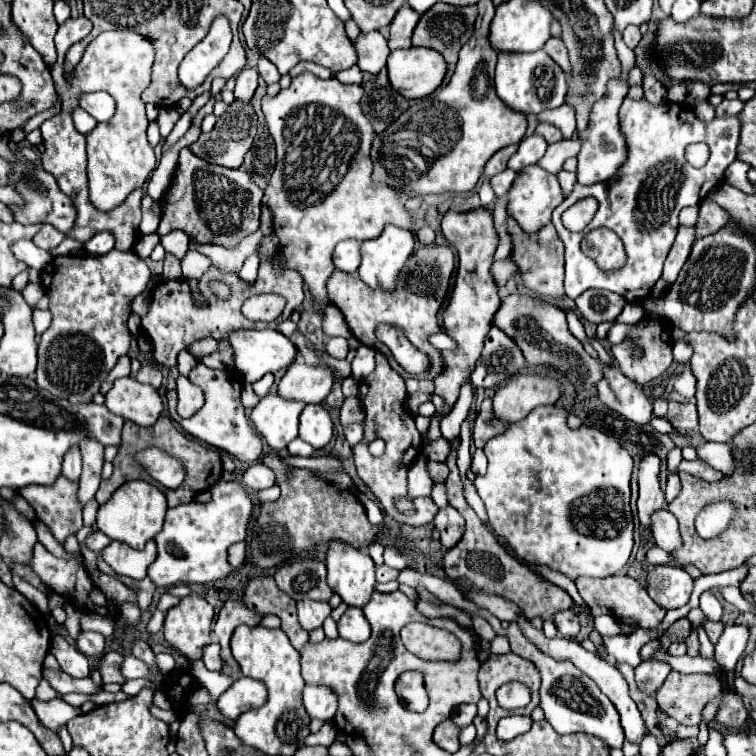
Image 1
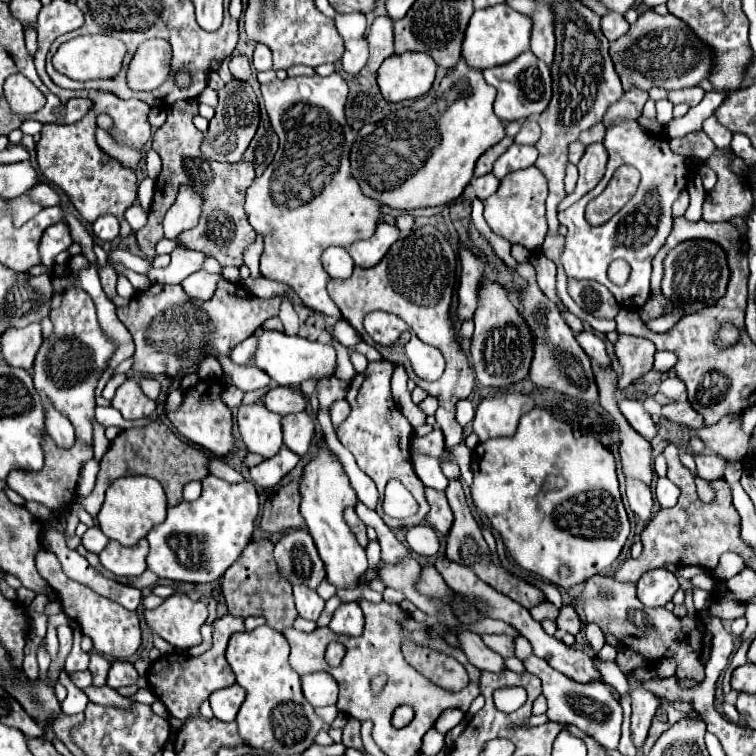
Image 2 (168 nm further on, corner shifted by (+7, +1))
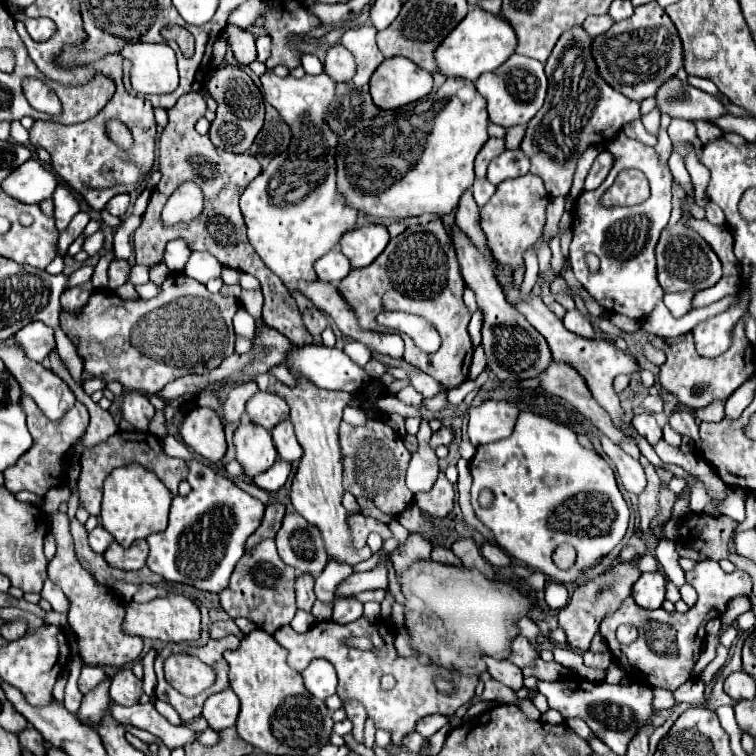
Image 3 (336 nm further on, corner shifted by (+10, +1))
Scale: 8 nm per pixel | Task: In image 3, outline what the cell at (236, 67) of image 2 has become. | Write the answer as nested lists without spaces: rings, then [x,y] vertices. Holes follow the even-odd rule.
[[[226,26],[222,36],[228,40],[232,52],[234,52],[234,58],[240,62],[240,64],[250,64],[256,60],[256,38],[254,34],[246,32],[244,28],[238,28],[238,26]]]

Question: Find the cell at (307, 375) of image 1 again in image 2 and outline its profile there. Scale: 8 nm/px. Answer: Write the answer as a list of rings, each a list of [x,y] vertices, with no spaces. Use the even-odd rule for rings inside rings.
[[[277,386],[265,394],[265,406],[281,416],[301,412],[307,406],[305,396],[295,386]]]

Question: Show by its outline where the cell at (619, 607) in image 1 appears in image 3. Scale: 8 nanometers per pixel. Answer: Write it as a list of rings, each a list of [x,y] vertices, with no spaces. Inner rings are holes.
[[[714,560],[698,562],[690,572],[686,572],[686,582],[696,588],[698,602],[684,614],[644,610],[632,598],[628,598],[624,600],[620,610],[606,616],[604,622],[600,624],[600,632],[606,638],[614,660],[624,668],[626,676],[632,678],[634,682],[648,684],[652,688],[658,686],[666,690],[676,690],[680,684],[684,684],[690,678],[690,670],[702,652],[702,646],[706,640],[706,630],[704,630],[706,622],[712,620],[714,616],[724,614],[728,600],[732,600],[734,596],[752,592],[752,580],[746,572],[734,570],[732,574],[726,574]],[[620,624],[636,626],[640,632],[638,640],[628,646],[620,644],[616,640],[616,628]]]

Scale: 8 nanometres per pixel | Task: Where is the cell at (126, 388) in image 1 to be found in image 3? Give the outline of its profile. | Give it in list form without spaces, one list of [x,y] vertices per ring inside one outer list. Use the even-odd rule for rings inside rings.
[[[126,392],[122,402],[122,414],[124,418],[140,432],[148,432],[148,424],[154,416],[154,406],[150,404],[146,394],[140,392]]]

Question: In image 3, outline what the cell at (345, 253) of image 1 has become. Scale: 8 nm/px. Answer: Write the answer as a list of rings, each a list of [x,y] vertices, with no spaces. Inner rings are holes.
[[[338,244],[314,264],[314,270],[316,270],[316,274],[318,274],[318,280],[336,284],[336,282],[340,282],[342,278],[348,276],[348,272],[350,272],[350,262],[348,262],[348,258],[342,254],[341,247]]]

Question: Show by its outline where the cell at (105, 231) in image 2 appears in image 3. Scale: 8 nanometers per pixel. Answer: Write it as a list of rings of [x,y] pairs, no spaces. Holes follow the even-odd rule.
[[[116,194],[108,204],[106,204],[106,210],[114,216],[122,216],[126,214],[126,210],[130,208],[130,194]]]

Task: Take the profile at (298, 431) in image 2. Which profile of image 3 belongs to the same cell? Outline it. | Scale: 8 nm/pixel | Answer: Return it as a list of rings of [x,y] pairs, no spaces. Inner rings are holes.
[[[284,420],[278,426],[274,426],[272,428],[272,438],[274,438],[274,446],[278,450],[278,456],[282,460],[286,460],[286,462],[300,460],[302,448],[296,440],[296,434],[294,434],[294,428],[292,428],[290,420]]]

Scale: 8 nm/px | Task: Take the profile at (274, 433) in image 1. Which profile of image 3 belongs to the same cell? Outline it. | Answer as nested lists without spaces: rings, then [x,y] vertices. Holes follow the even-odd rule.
[[[242,420],[234,432],[234,448],[236,460],[240,462],[244,476],[250,480],[266,472],[278,458],[270,432],[258,424],[252,424],[250,420]]]

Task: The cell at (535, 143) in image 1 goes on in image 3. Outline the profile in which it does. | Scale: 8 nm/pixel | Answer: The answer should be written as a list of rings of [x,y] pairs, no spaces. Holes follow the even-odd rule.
[[[506,150],[500,156],[496,156],[490,166],[488,166],[488,182],[498,186],[500,182],[508,180],[508,178],[518,178],[524,176],[530,170],[528,158],[524,156],[524,152],[520,150]]]

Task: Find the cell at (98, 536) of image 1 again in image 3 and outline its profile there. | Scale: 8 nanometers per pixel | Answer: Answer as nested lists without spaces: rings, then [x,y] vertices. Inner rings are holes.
[[[96,526],[96,528],[90,532],[88,540],[90,540],[90,548],[92,548],[94,552],[104,554],[106,548],[114,542],[114,536],[112,536],[110,532],[106,532],[102,526]]]

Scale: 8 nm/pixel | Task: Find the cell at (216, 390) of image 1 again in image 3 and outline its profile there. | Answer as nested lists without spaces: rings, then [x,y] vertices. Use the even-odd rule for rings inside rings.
[[[198,406],[188,412],[180,426],[180,434],[184,442],[208,462],[218,462],[226,452],[224,426],[212,408]]]

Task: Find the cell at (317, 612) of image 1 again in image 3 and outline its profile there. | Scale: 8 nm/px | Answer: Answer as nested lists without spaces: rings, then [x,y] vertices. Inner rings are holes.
[[[300,574],[296,578],[296,604],[300,610],[310,612],[312,604],[316,602],[314,594],[314,578],[310,574]]]

